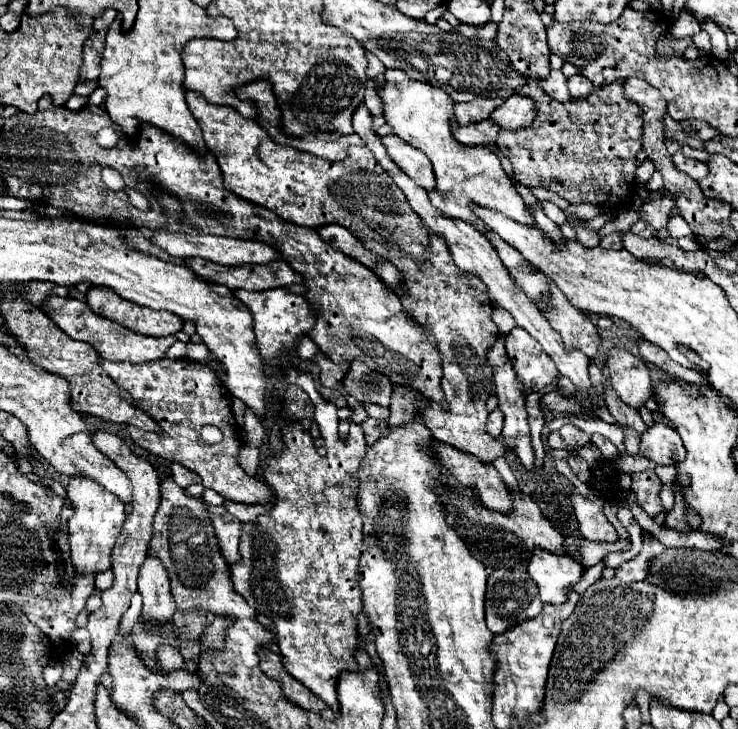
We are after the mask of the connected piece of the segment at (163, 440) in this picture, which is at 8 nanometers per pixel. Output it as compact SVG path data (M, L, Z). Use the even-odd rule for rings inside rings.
M100 359L100 365L114 379L116 385L130 391L130 395L134 397L134 405L138 409L144 409L162 427L162 435L128 427L130 437L136 445L144 447L146 451L166 461L178 461L186 469L198 473L202 477L204 487L214 489L228 501L246 505L256 505L256 503L264 505L274 499L272 489L260 479L248 477L238 463L242 441L230 409L232 395L210 367L190 359L180 359L180 361L160 359L154 363L140 363L140 365ZM204 425L216 425L224 433L224 439L216 445L204 443L204 439L200 437L200 429Z

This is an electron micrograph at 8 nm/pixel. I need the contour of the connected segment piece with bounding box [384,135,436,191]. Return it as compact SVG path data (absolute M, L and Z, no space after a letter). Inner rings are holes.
M396 135L384 137L384 145L386 145L392 161L408 177L412 177L422 189L430 191L430 189L436 187L436 177L432 173L432 163L428 161L428 157L424 157L424 153L420 153L418 149L412 149L412 145L408 145L406 141L400 141L400 137L396 137Z

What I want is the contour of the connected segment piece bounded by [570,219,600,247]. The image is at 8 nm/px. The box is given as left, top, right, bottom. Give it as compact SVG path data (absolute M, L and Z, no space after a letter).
M570 219L570 221L574 221L574 223L578 225L578 229L576 229L576 239L578 239L584 247L596 247L596 245L600 243L598 233L596 233L596 231L586 231L586 229L582 227L582 221L580 221L580 219Z

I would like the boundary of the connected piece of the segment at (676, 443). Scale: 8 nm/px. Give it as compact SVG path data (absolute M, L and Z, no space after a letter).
M666 423L648 427L640 441L640 455L656 465L678 465L686 457L680 435Z

